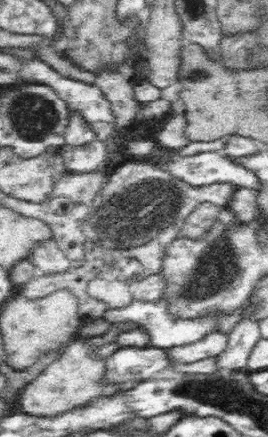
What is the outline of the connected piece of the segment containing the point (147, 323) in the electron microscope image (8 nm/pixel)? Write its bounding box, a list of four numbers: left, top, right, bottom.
[103,297,212,348]

